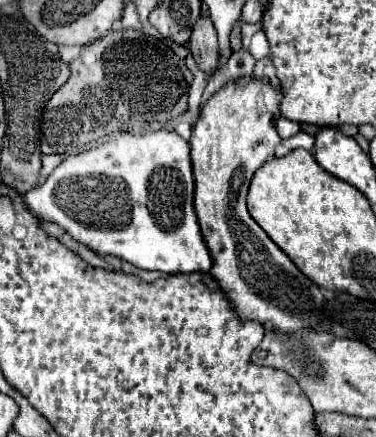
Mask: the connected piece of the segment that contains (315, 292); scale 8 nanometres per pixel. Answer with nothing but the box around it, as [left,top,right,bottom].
[191,77,323,333]

